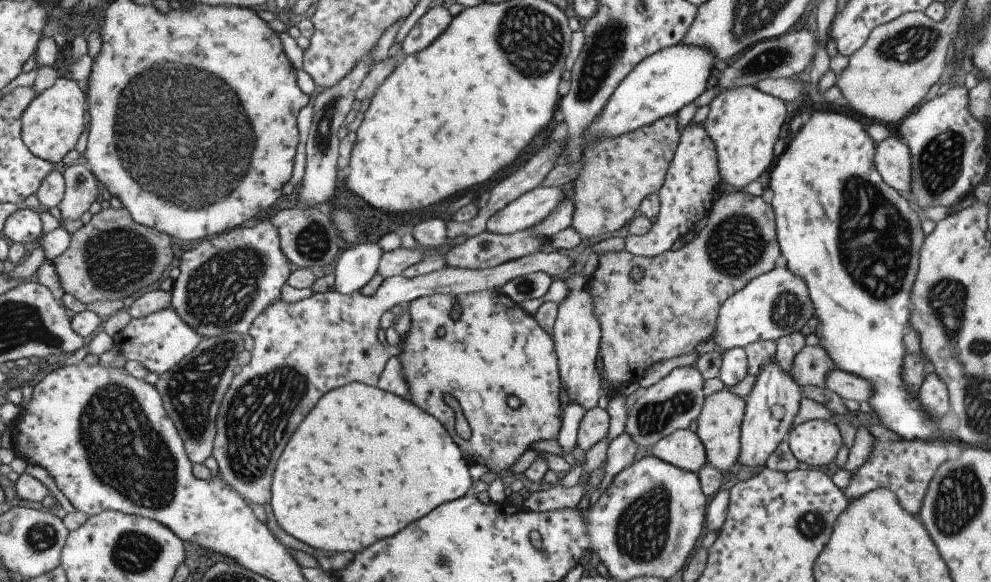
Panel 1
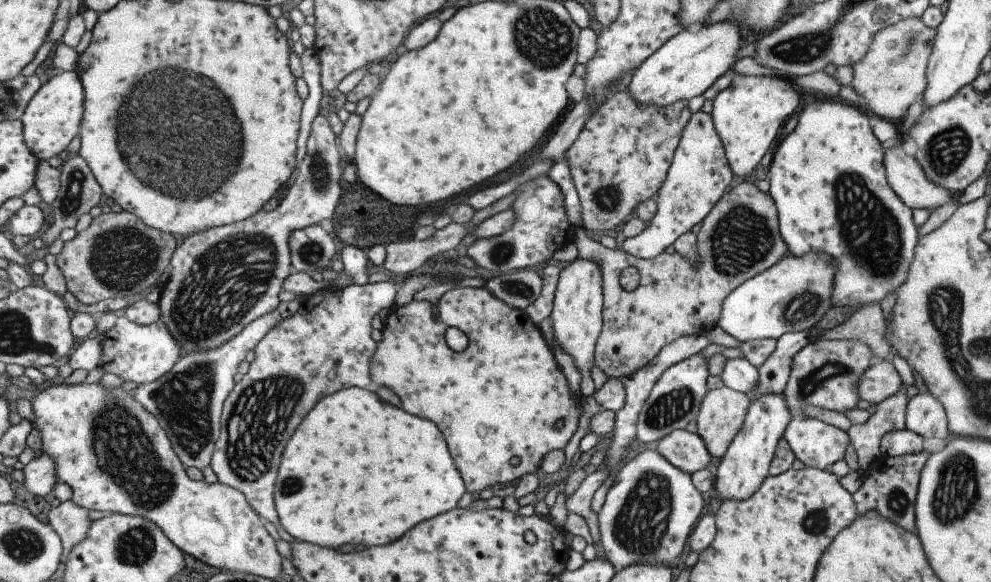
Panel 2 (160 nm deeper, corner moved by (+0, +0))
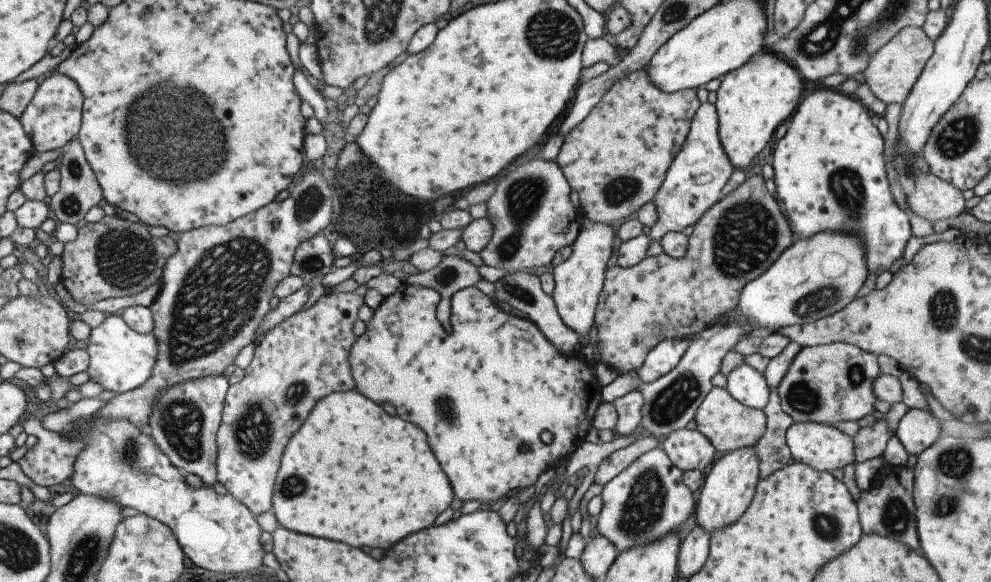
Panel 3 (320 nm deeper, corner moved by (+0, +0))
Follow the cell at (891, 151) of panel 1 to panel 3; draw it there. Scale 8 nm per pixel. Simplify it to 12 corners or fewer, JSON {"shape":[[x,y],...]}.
{"shape":[[927,174],[913,178],[911,215],[929,222],[965,211],[961,191]]}

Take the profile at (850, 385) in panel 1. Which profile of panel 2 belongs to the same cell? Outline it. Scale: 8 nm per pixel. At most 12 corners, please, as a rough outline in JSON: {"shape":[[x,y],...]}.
{"shape":[[876,360],[858,378],[861,400],[876,405],[901,388],[891,362]]}

